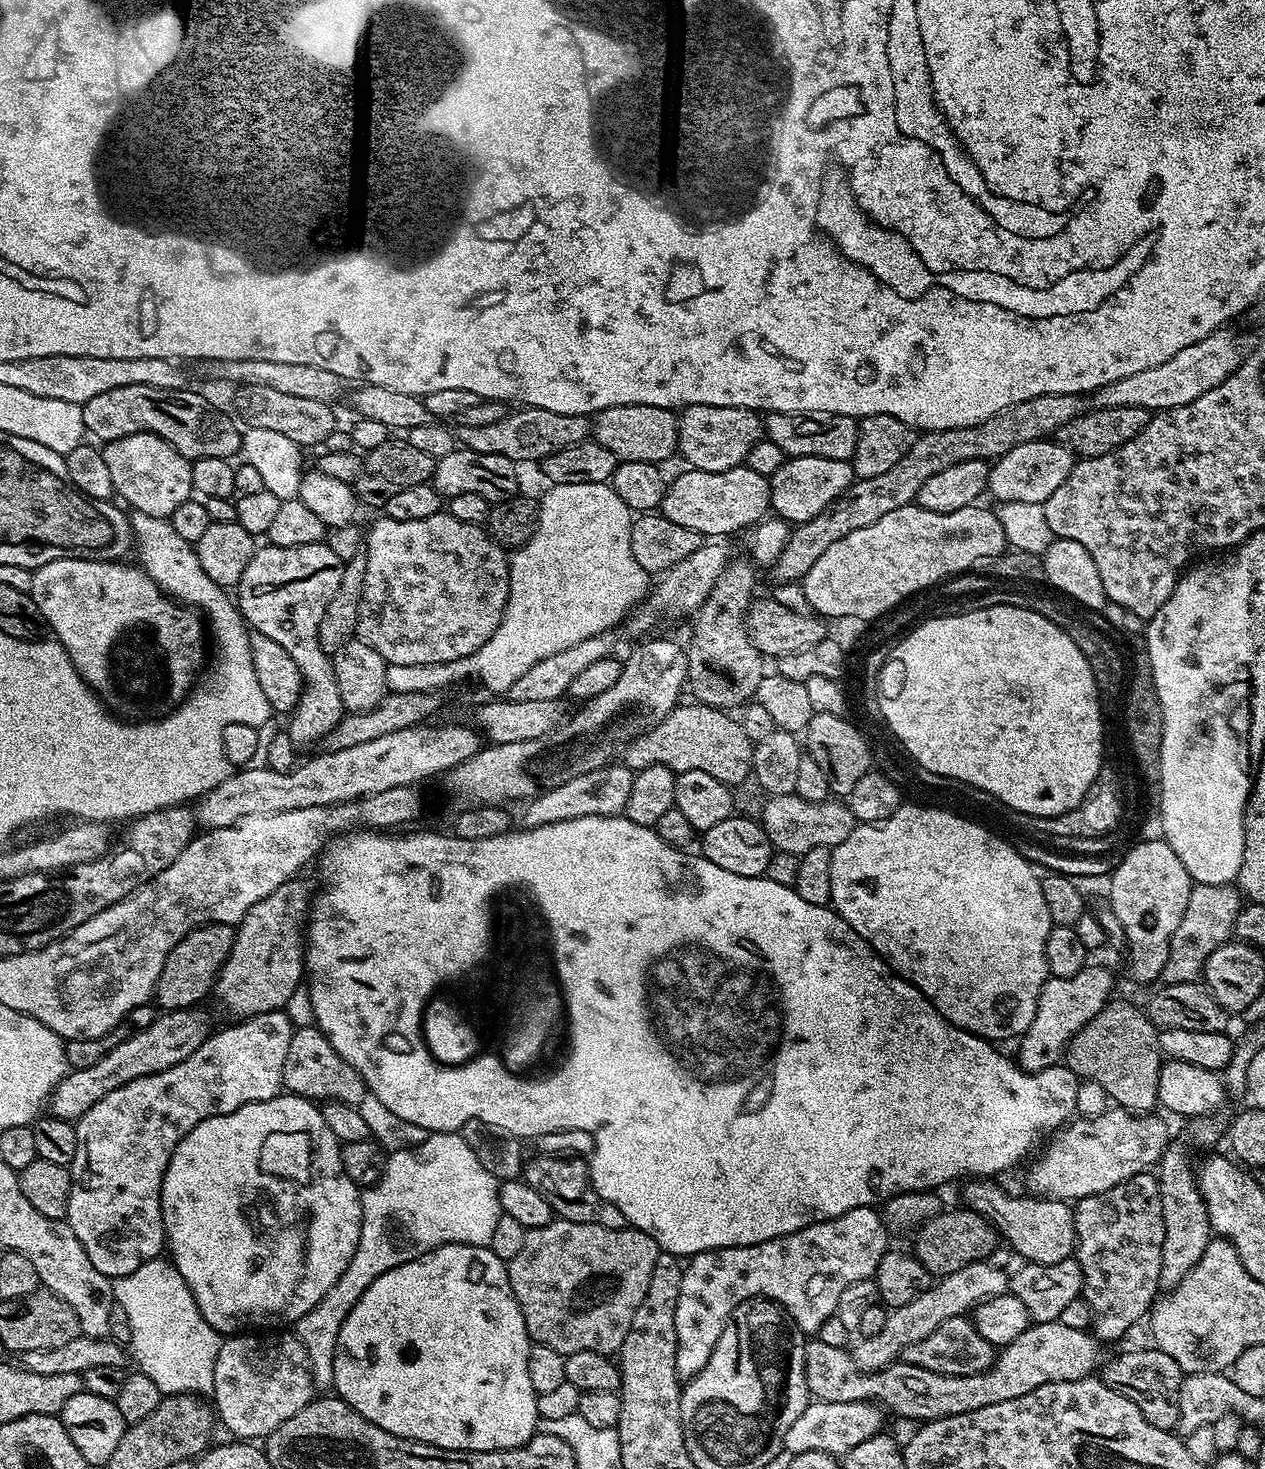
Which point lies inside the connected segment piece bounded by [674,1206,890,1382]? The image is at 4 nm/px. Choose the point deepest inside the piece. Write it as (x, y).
(805, 1272)

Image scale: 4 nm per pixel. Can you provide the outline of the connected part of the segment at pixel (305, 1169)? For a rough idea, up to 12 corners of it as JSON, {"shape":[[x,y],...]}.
{"shape":[[313,1101],[198,1122],[164,1239],[221,1334],[342,1278],[361,1189]]}

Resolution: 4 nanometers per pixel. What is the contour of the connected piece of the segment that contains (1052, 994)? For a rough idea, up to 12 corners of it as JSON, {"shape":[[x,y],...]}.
{"shape":[[1112,972],[1044,981],[1014,1059],[1055,1069],[1068,1041],[1113,999]]}

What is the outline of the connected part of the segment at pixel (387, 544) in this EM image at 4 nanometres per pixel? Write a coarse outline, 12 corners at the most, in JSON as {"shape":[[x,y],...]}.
{"shape":[[441,510],[366,532],[356,636],[386,663],[474,654],[509,557]]}

